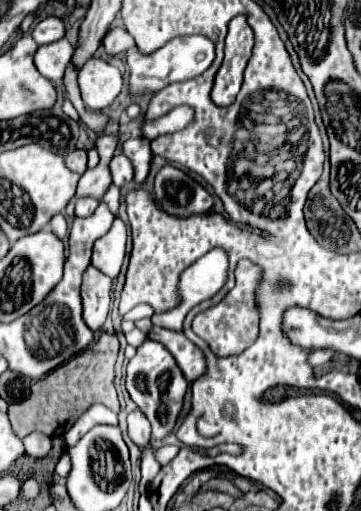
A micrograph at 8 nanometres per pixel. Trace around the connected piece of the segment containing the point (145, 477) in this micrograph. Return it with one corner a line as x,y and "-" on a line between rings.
153,446
143,450
141,456
141,480
139,483
140,493
148,491
149,484
159,472
159,468
161,468
161,464
155,460
155,452
157,452
157,448
153,448

